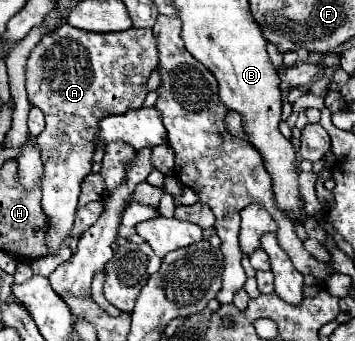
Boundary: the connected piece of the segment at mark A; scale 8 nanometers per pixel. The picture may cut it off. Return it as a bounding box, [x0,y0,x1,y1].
[26,24,156,254]

